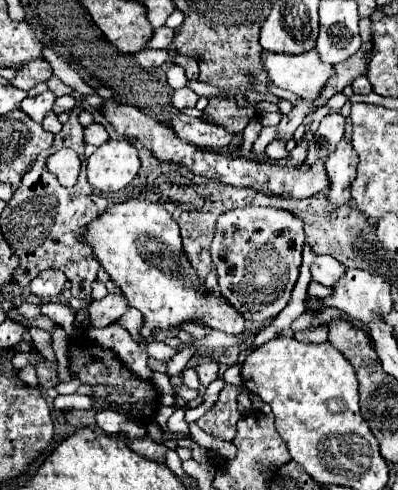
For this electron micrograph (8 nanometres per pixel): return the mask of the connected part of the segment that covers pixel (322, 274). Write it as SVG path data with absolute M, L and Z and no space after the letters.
M317 256L309 270L311 270L313 282L319 282L323 286L333 286L333 282L341 278L341 272L345 272L345 268L339 266L339 262L329 256Z

